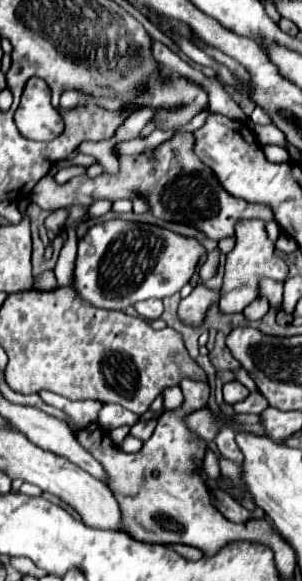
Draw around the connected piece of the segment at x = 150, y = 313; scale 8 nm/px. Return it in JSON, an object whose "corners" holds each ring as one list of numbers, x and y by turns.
{"corners":[[144,300,144,302,138,302,134,308,136,308,136,312,138,312,142,318,146,318,146,320,156,320,156,318,160,318,162,312,164,312,162,300]]}

